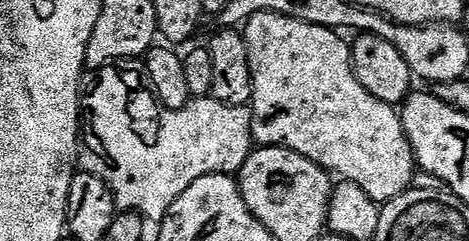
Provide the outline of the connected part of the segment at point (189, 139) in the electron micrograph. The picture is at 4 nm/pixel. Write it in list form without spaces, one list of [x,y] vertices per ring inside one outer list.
[[[116,62],[94,73],[95,81],[81,100],[78,167],[108,184],[120,213],[162,218],[197,178],[214,172],[238,173],[253,151],[251,110],[247,106],[230,108],[210,98],[192,98],[181,110],[169,110],[156,100],[154,91],[145,83],[140,65],[139,68],[137,65],[135,62]]]

